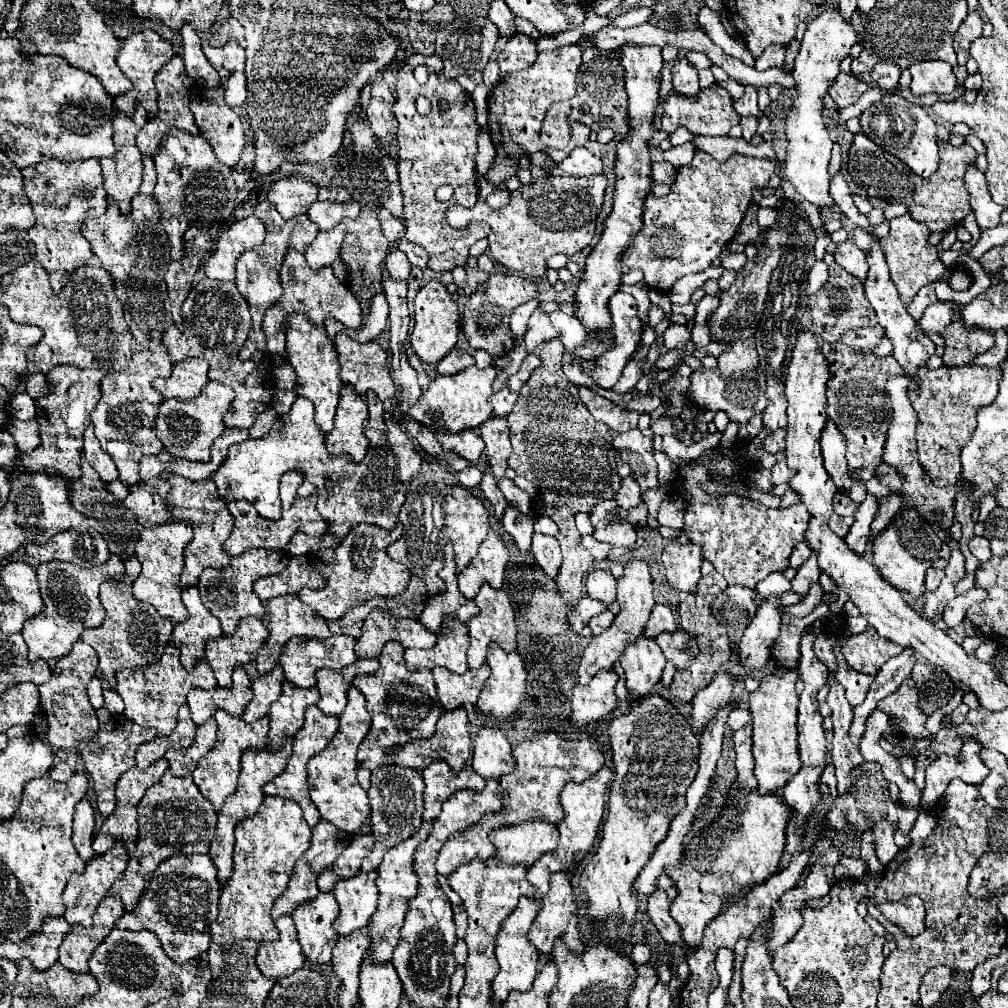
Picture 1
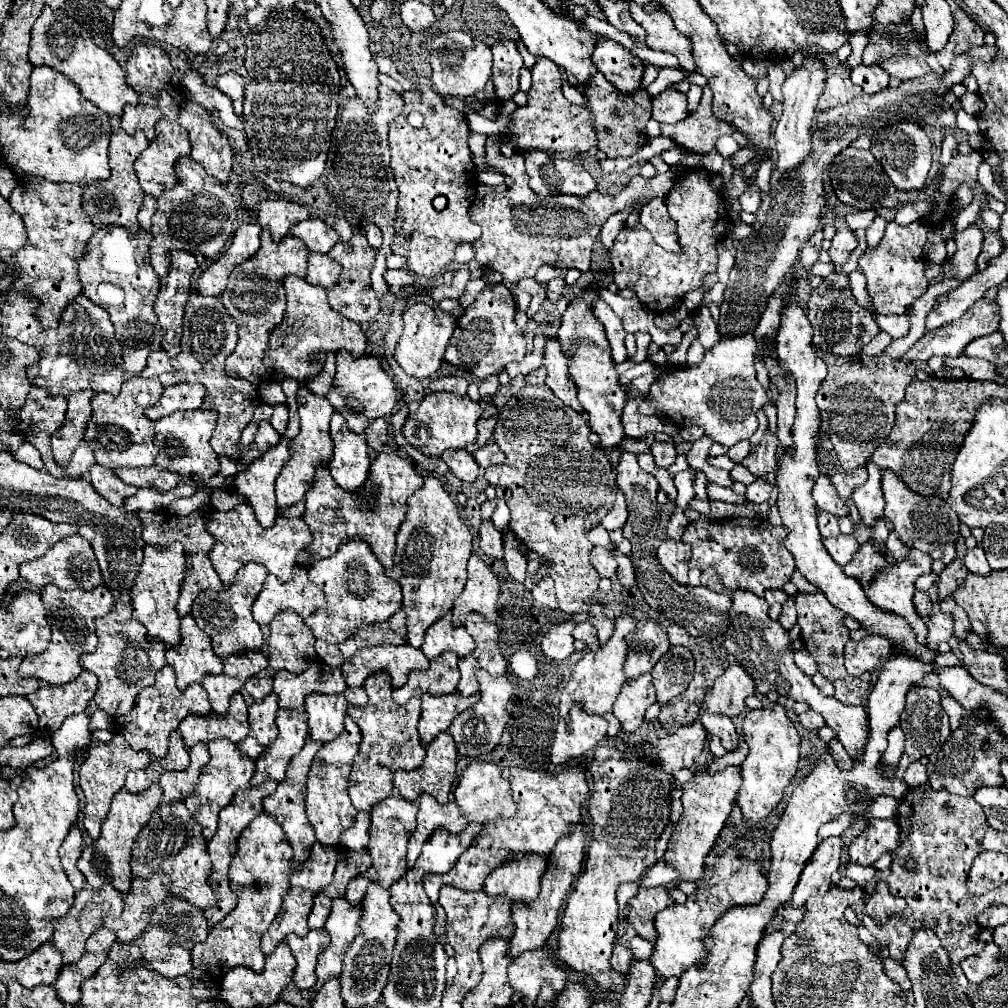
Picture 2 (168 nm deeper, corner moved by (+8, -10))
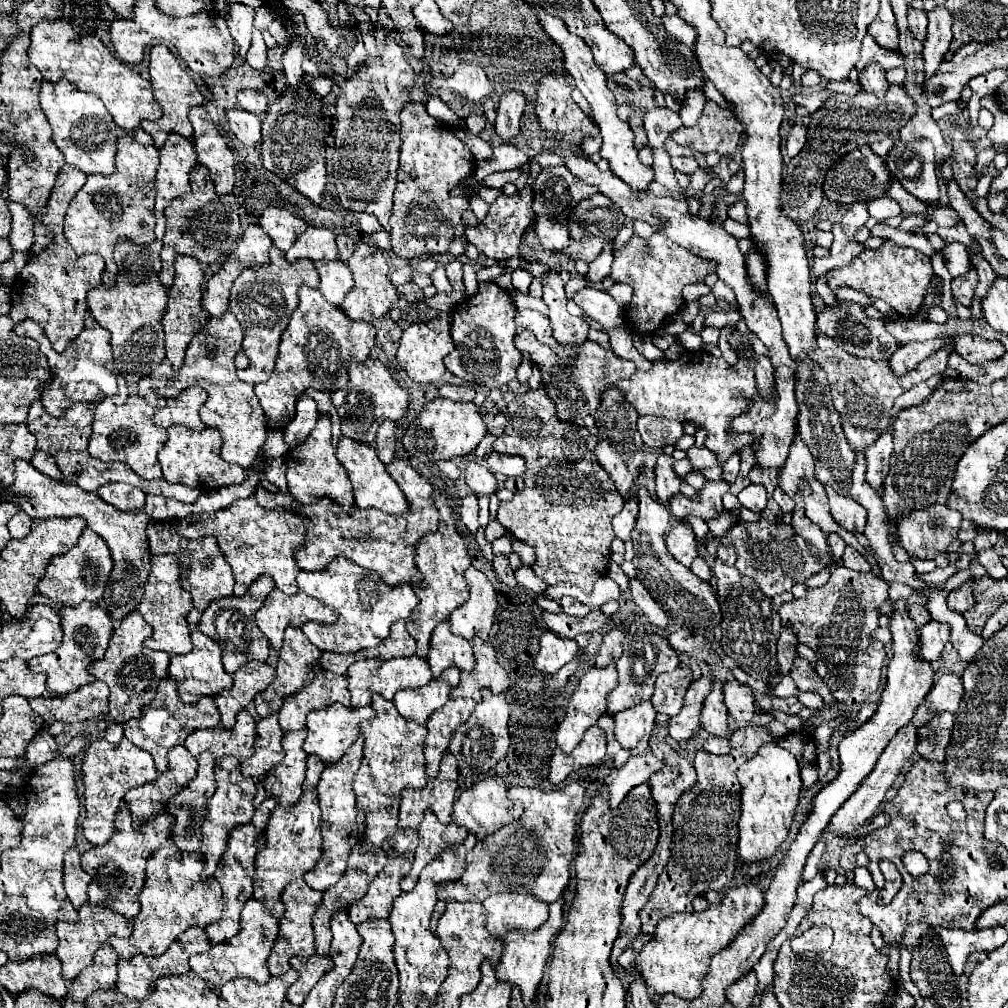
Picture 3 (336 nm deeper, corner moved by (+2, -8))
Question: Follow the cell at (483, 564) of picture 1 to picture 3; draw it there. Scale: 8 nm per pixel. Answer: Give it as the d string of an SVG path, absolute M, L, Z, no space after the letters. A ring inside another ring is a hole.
M470 567L466 571L466 583L468 583L470 599L462 607L450 613L448 617L448 621L452 619L450 631L468 641L474 637L488 641L488 633L494 623L494 613L498 609L498 593L494 591L486 575L476 567Z

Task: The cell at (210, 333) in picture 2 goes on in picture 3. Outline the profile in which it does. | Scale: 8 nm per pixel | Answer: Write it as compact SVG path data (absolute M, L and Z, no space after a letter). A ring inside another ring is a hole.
M226 311L218 321L214 321L212 317L206 329L194 337L186 351L182 369L174 371L170 361L164 359L164 363L158 365L158 369L148 379L142 381L152 383L150 389L160 393L162 397L174 397L190 385L200 385L208 393L206 403L200 407L200 419L206 427L214 427L222 433L222 459L240 465L244 469L250 469L266 441L268 425L262 407L258 403L258 397L254 395L254 387L236 377L234 357L242 351L242 341L244 331L240 323L230 311Z

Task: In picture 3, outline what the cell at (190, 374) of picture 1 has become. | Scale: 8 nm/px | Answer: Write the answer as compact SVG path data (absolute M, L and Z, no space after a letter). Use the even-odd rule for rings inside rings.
M198 387L184 389L178 397L166 399L166 407L154 415L154 425L168 429L172 425L184 425L194 431L202 431L204 425L200 421L198 409L206 401L206 391Z

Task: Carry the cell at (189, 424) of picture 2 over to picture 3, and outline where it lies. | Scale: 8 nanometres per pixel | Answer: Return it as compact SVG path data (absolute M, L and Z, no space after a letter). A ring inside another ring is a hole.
M174 425L174 429L168 431L168 441L164 449L158 453L158 461L164 471L164 479L168 483L182 483L200 491L212 491L218 487L236 485L246 479L246 469L222 461L220 433L216 429L204 429L202 433L194 433L192 429L182 429L182 425Z

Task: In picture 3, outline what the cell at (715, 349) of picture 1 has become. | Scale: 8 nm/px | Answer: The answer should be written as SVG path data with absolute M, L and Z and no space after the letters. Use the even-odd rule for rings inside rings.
M528 329L520 331L514 337L514 345L518 351L528 353L530 359L538 365L542 379L548 387L548 397L556 405L556 419L578 425L578 427L592 427L594 425L594 415L598 411L602 393L606 389L610 389L614 385L614 381L630 377L630 373L634 373L634 367L636 367L632 361L624 361L624 359L616 357L612 351L600 347L594 341L586 341L580 347L570 349L570 351L562 345L552 349L548 345L542 345L536 339L536 335ZM576 351L578 351L578 357L572 357Z

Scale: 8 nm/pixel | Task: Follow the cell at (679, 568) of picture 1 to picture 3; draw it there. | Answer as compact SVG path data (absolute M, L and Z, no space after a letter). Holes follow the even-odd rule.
M678 523L666 533L666 547L672 557L686 567L690 567L690 563L698 557L696 535L688 523Z

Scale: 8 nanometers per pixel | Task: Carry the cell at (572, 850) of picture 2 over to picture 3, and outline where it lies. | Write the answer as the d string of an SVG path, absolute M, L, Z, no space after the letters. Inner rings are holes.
M562 897L554 903L550 903L548 921L540 929L536 929L534 933L528 933L528 935L526 933L510 933L510 937L504 937L504 953L502 953L500 963L496 967L496 977L498 977L498 981L506 981L506 983L516 985L522 991L524 1005L530 1005L532 999L536 997L536 989L542 981L544 967L546 967L548 955L550 955L550 949L552 949L552 939L562 929L562 923L564 923L562 921L562 905L564 905Z

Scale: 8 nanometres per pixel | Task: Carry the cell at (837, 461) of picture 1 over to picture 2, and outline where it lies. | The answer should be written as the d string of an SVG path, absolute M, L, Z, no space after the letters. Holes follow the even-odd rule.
M820 475L816 485L814 485L814 491L812 491L812 497L818 505L818 509L824 509L836 517L840 515L848 515L848 507L844 505L844 501L838 497L836 489L832 487L832 481L828 479L828 475Z

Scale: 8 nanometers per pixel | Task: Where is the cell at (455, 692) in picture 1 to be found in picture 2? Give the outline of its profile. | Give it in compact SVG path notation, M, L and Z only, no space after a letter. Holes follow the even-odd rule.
M458 691L450 695L422 695L422 717L418 723L422 743L430 743L438 733L446 731L456 715L472 707L478 697L478 693L464 697Z

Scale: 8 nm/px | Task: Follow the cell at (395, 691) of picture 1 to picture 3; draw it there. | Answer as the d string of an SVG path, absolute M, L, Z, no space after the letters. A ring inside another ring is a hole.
M372 697L372 707L376 711L374 719L362 721L362 737L364 737L364 759L354 777L354 793L358 797L356 809L360 813L358 819L358 833L364 841L372 845L382 845L390 839L396 831L398 823L398 807L400 807L400 793L402 789L424 789L426 787L426 773L424 773L424 741L426 741L426 727L414 725L406 721L394 707L394 703Z

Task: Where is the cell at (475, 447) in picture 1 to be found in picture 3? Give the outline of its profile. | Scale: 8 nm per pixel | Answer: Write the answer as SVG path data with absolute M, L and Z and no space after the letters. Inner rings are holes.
M470 461L466 465L466 483L476 495L492 495L496 493L496 487L498 487L496 477L482 463L476 463L476 461Z

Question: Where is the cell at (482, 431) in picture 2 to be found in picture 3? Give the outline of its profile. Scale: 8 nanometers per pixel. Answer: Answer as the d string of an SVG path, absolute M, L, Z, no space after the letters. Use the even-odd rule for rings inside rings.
M488 433L488 435L480 441L480 445L476 447L474 455L476 455L476 457L488 457L488 455L492 453L492 443L494 443L494 439L496 439L496 437L492 437L492 435Z

